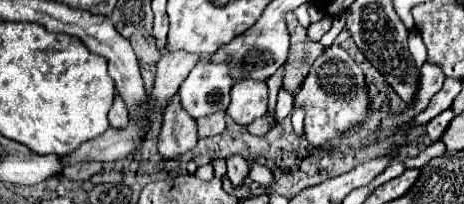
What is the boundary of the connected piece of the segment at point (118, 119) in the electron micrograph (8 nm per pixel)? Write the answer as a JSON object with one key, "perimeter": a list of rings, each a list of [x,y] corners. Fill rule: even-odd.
{"perimeter":[[[120,97],[114,99],[114,105],[112,105],[112,109],[110,109],[108,119],[110,119],[110,127],[114,127],[114,129],[124,129],[124,127],[128,127],[128,111],[126,111],[124,101],[122,101]]]}

